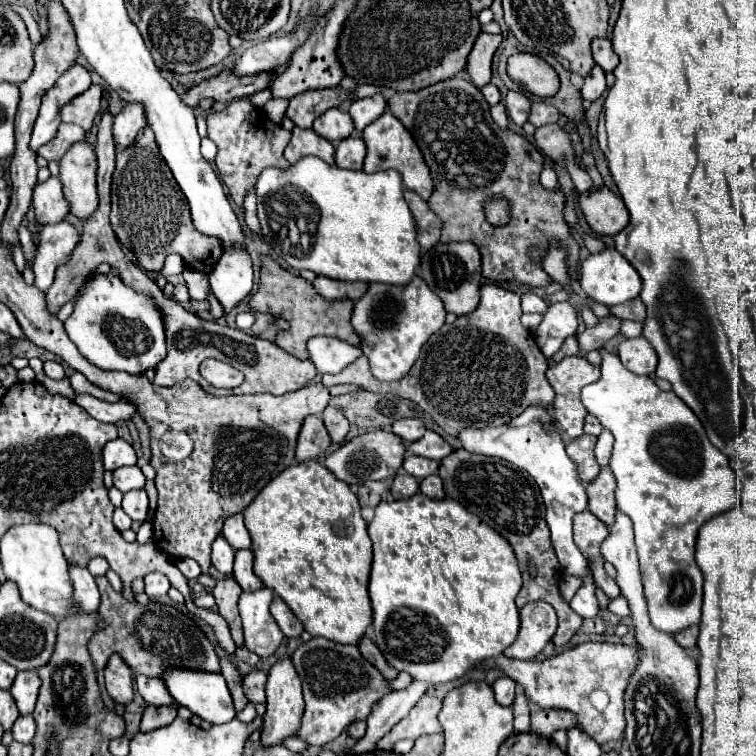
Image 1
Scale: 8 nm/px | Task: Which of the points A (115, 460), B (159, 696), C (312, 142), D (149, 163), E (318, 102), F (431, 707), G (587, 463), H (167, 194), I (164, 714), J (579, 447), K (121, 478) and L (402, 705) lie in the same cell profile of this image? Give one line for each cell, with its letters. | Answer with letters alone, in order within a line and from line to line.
A
B
C
D H
E
F
G J
I
K
L

